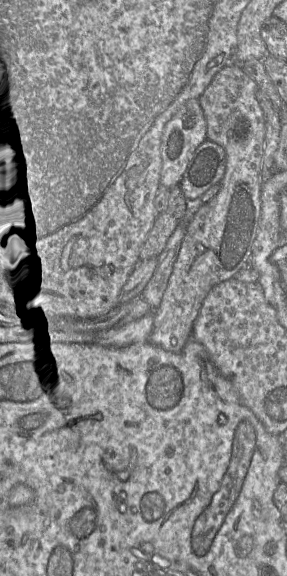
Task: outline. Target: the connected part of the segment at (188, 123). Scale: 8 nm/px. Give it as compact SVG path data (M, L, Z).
M199 99L187 101L178 112L166 123L161 139L160 186L171 189L179 185L187 165L196 148L207 139L207 124Z

